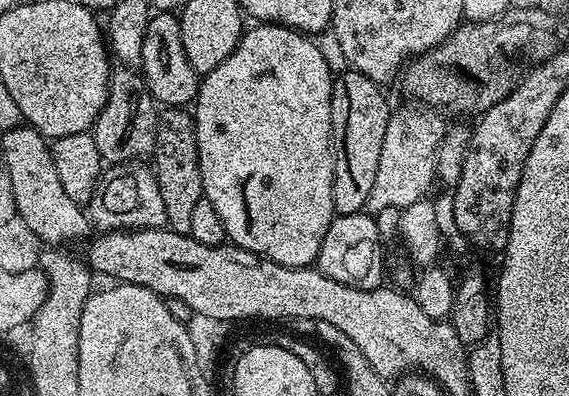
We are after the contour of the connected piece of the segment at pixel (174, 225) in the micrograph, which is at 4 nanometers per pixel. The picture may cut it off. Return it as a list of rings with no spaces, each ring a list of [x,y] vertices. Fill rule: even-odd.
[[[167,106],[160,111],[153,171],[159,179],[161,199],[165,201],[167,228],[173,232],[189,233],[191,215],[197,202],[204,199],[204,194],[195,122],[186,107]]]

